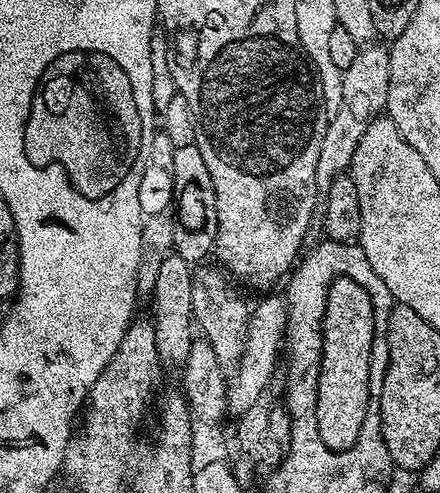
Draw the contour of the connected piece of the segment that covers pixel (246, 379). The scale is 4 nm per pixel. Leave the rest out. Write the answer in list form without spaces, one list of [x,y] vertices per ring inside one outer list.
[[[280,295],[269,296],[266,300],[254,303],[249,317],[249,326],[245,337],[245,351],[236,365],[237,381],[230,383],[227,388],[227,408],[230,413],[243,414],[262,399],[265,387],[273,380],[273,371],[277,368],[277,351],[283,348],[285,323],[287,322],[285,301]]]

